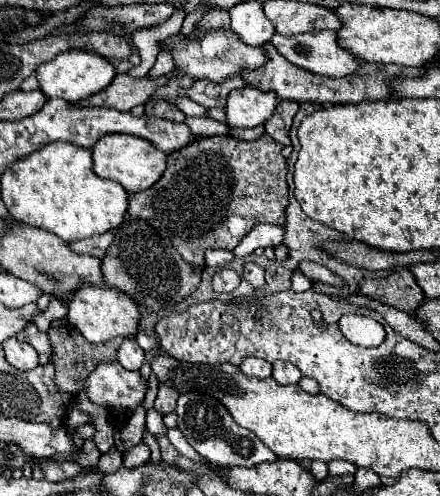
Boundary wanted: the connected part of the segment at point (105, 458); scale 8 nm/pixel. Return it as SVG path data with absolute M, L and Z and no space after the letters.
M111 447L109 453L105 453L105 455L99 457L99 463L97 463L95 467L99 467L99 471L113 473L113 471L117 471L117 469L121 467L121 463L123 463L123 455L121 455L121 451L117 451L115 447Z

